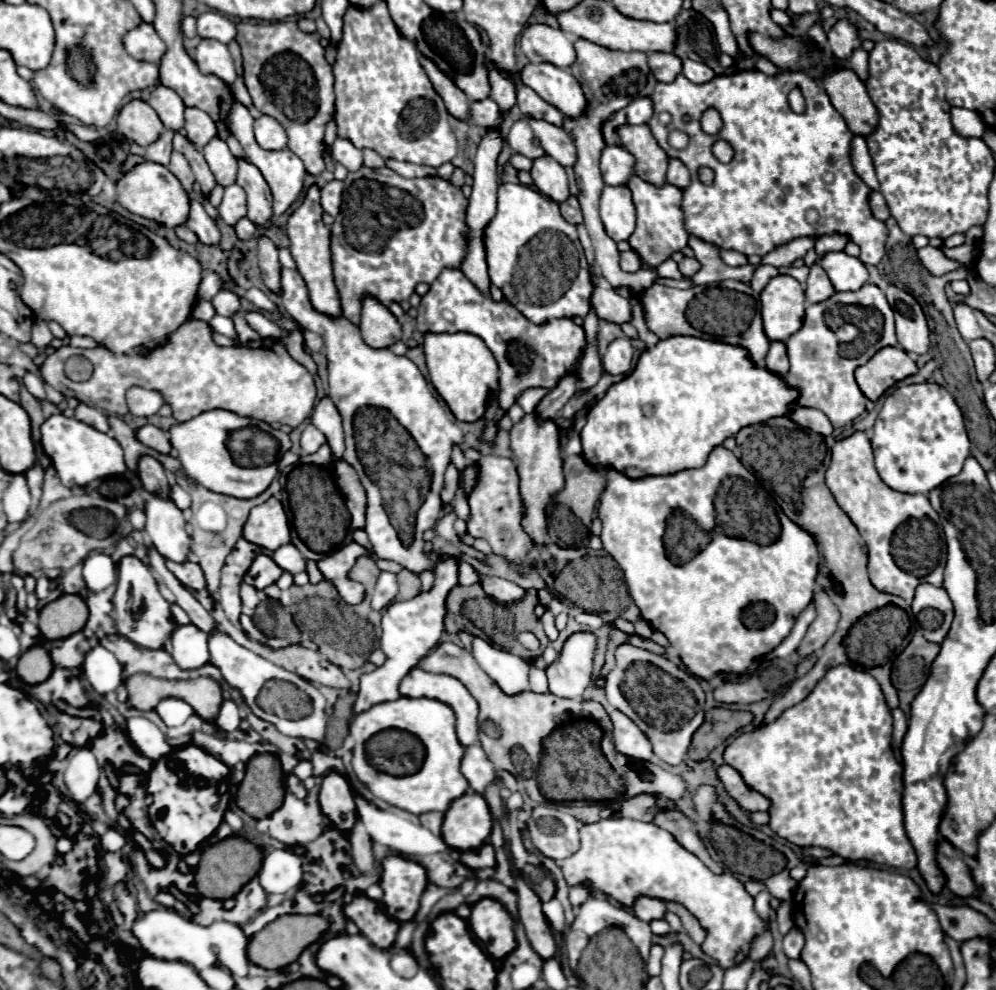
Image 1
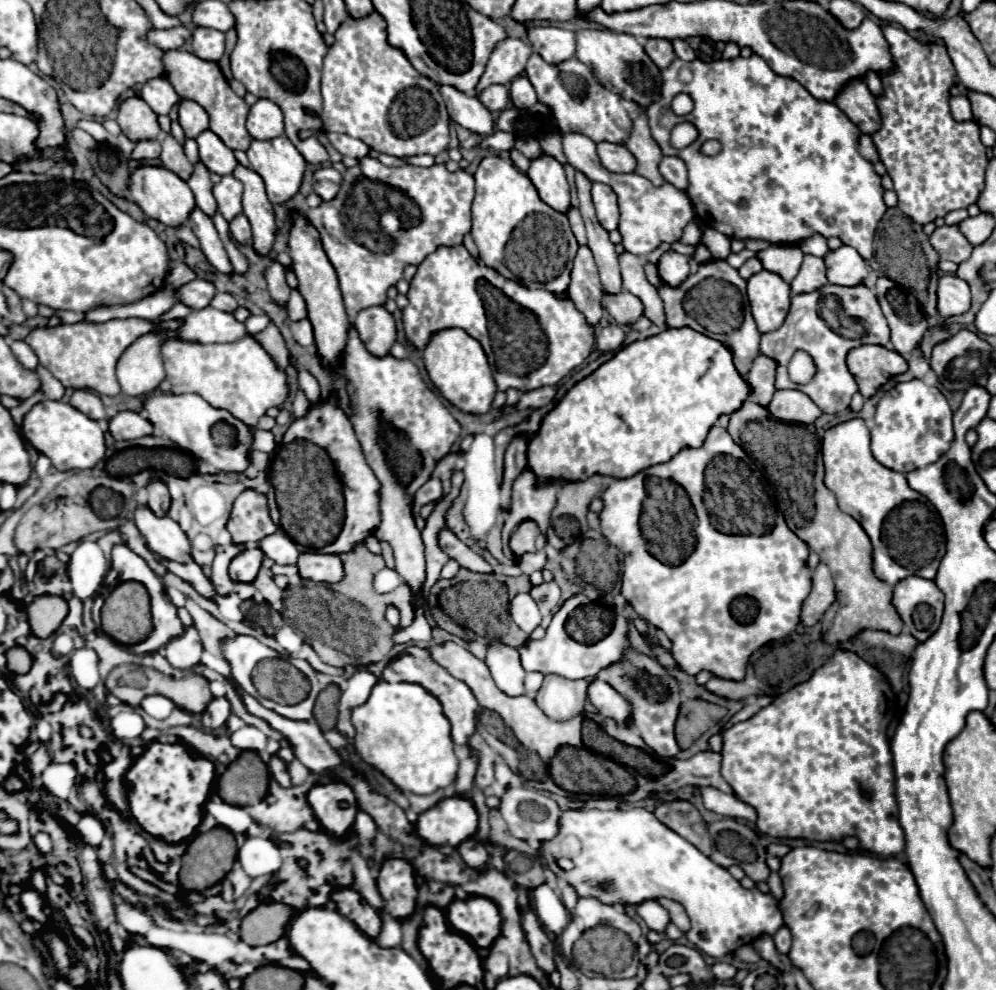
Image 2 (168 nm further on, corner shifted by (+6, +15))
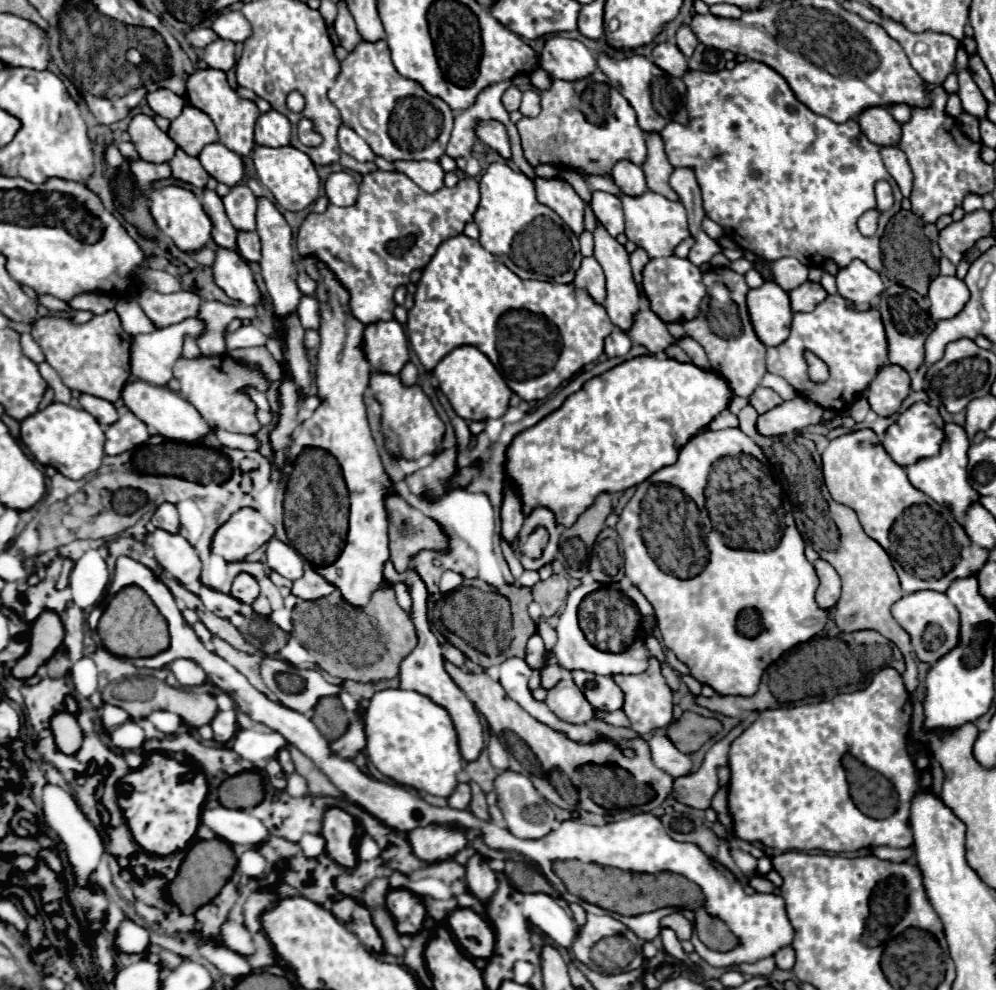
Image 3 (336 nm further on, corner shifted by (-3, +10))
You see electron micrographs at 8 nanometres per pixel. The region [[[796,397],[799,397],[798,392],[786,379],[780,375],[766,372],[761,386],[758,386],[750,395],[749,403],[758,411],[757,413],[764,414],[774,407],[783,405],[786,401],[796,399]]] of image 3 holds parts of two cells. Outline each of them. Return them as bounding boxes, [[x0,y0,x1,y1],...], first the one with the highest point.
[[761,372,799,402],[749,386,785,414]]

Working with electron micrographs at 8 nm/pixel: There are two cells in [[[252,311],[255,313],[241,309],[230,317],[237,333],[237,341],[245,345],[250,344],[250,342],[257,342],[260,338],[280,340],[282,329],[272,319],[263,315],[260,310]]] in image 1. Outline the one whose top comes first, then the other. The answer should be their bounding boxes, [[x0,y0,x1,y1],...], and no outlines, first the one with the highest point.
[[230,309,260,345],[245,309,282,340]]

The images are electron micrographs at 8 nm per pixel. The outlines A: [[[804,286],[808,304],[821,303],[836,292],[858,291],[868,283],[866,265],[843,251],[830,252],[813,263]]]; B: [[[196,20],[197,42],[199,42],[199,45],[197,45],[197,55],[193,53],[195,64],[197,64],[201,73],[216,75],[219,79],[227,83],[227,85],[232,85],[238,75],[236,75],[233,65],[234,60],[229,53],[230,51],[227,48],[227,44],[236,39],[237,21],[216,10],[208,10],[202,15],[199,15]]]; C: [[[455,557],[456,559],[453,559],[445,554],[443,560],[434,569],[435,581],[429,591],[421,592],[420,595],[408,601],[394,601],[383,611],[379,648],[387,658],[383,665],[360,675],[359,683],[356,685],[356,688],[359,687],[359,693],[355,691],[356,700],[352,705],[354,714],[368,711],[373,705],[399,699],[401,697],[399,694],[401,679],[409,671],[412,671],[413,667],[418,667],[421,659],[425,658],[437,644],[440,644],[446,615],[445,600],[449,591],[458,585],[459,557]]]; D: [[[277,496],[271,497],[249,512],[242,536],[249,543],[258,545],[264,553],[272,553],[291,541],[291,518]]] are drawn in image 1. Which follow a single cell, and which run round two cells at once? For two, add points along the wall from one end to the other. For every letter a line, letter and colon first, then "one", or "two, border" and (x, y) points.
A: two, border (817, 262), (826, 272), (832, 287), (836, 291)
B: two, border (198, 39), (200, 37), (213, 38), (226, 45)
C: one
D: one

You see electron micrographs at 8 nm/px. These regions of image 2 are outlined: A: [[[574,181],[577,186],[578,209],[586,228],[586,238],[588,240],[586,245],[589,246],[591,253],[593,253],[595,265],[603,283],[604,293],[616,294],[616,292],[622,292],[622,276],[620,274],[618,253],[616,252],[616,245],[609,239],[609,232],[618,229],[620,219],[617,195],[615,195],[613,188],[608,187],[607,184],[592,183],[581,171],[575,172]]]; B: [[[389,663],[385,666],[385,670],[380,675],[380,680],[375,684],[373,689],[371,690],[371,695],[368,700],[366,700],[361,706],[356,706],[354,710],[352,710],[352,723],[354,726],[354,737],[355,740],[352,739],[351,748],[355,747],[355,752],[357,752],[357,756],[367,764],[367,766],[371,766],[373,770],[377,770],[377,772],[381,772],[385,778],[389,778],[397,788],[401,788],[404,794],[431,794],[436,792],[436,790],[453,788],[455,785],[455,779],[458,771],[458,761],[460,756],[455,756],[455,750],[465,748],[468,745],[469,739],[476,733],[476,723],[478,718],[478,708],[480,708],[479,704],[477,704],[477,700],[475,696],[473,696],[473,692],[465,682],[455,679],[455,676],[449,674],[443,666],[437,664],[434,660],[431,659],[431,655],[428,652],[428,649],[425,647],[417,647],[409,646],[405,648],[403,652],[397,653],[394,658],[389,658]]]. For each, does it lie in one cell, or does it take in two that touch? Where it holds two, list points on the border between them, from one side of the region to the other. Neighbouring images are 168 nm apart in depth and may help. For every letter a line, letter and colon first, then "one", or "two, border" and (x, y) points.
A: two, border (592, 183), (590, 193), (595, 216), (609, 231)
B: two, border (381, 678), (422, 685), (440, 703), (457, 748)

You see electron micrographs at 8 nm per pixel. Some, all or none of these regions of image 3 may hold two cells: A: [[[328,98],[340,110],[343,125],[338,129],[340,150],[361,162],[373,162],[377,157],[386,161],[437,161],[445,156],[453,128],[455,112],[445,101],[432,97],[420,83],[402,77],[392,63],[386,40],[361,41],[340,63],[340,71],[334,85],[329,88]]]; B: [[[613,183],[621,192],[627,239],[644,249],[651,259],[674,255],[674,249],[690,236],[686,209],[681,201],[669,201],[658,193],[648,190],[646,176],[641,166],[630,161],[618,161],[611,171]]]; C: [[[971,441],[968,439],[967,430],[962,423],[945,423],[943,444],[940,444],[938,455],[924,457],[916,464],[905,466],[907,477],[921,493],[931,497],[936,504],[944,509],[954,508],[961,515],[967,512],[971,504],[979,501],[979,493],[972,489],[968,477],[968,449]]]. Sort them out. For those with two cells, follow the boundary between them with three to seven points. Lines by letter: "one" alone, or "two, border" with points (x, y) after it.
A: two, border (343, 125), (349, 126), (377, 155)
B: two, border (647, 190), (637, 196), (630, 196), (627, 193), (621, 194)
C: one

